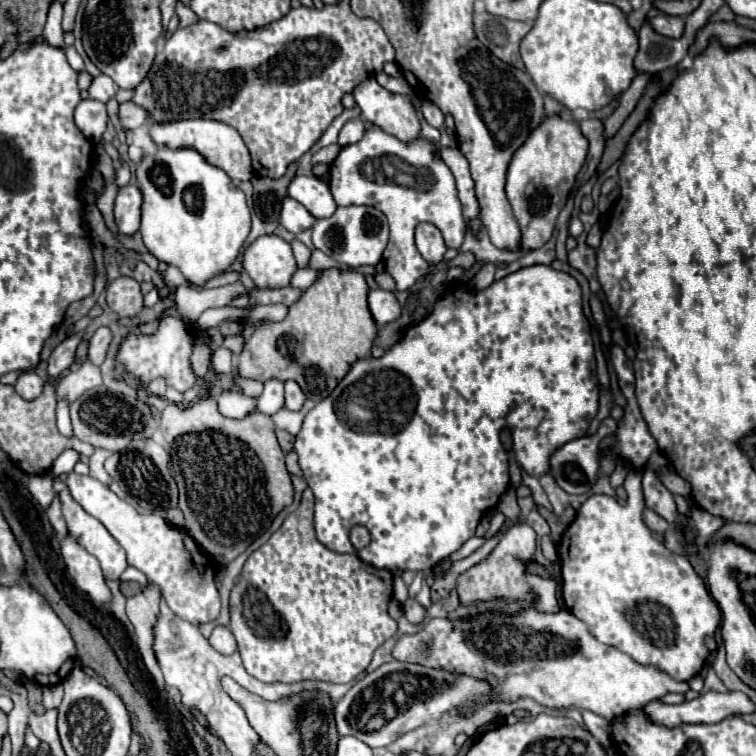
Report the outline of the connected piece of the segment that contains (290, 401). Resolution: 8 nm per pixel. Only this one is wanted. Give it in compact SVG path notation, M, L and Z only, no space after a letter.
M287 380L285 382L285 408L301 410L303 402L305 402L305 394L301 392L299 384L293 382L293 380Z

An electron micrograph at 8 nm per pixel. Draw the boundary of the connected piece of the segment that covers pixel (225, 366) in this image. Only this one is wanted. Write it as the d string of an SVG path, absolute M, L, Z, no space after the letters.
M217 348L211 358L211 366L215 372L231 372L235 366L235 354L229 352L227 348Z

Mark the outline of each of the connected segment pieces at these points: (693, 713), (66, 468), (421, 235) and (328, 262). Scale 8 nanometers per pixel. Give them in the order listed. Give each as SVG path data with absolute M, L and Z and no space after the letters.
M707 690L707 692L701 692L697 698L687 700L683 704L665 704L661 700L653 700L647 706L643 706L641 710L645 712L645 716L651 722L667 726L667 728L675 728L679 724L717 724L717 722L725 720L727 716L753 714L755 712L755 704L753 704L753 700L747 694L743 694L739 690L733 690L733 692L713 692L713 690Z
M65 450L55 462L53 462L53 466L51 466L51 470L49 470L49 474L51 476L61 476L61 474L69 474L71 470L73 470L73 466L75 466L75 462L79 460L79 454L75 452L75 450Z
M419 224L415 230L415 242L417 242L421 256L429 264L437 264L443 260L447 247L441 233L435 226Z
M314 249L312 251L309 267L314 270L324 270L329 268L348 270L348 267L341 266L337 262L333 261L331 257L327 256L325 253L321 252L318 249Z

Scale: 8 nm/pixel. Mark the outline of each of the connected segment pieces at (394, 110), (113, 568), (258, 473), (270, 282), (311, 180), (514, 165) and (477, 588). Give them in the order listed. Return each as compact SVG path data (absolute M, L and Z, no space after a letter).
M367 78L353 90L355 102L363 118L401 142L413 142L421 136L421 124L413 104L401 96L385 90L375 78Z
M63 508L63 518L67 522L67 530L79 540L79 544L99 560L103 576L107 580L119 580L127 568L127 560L125 550L109 530L91 514L65 514Z
M203 396L203 398L199 398L195 404L185 406L185 408L181 408L181 406L177 406L177 404L169 404L169 406L163 410L163 414L161 414L161 426L159 426L159 428L161 428L163 440L165 440L165 444L167 444L167 452L169 452L171 458L173 458L175 480L177 480L177 484L179 484L179 488L181 488L181 494L185 494L185 500L187 500L185 530L187 530L187 534L191 534L191 538L195 538L195 542L199 542L199 548L201 548L213 562L217 562L217 564L229 564L231 560L235 560L241 552L245 552L245 548L247 548L253 540L257 540L257 538L271 526L271 522L275 520L275 516L277 516L285 506L289 506L289 504L293 502L295 490L293 490L293 484L291 484L291 476L289 476L289 472L287 472L287 468L285 468L285 454L283 454L283 450L279 448L279 442L277 442L277 436L275 436L275 424L273 424L273 420L271 420L269 416L255 412L255 414L243 418L243 420L225 418L223 414L219 414L219 410L217 410L217 400L215 400L215 398L213 398L213 396Z
M275 234L261 236L247 246L243 266L259 290L289 286L297 270L291 244Z
M295 176L289 184L289 196L301 202L315 218L327 218L337 208L327 182L315 176Z
M549 116L515 152L507 172L505 192L519 222L523 234L521 246L525 250L537 250L551 238L557 216L565 206L567 196L575 184L575 176L585 162L587 146L589 142L581 134L577 122L567 122L561 116Z
M517 524L513 528L509 528L505 532L505 536L499 540L499 544L495 546L495 550L481 560L479 564L471 566L465 574L461 574L457 578L457 592L459 592L459 602L461 606L471 606L471 604L483 604L483 602L491 602L491 600L525 600L531 602L535 600L535 594L531 592L527 578L525 578L525 568L527 562L533 558L535 554L535 530L527 524Z

